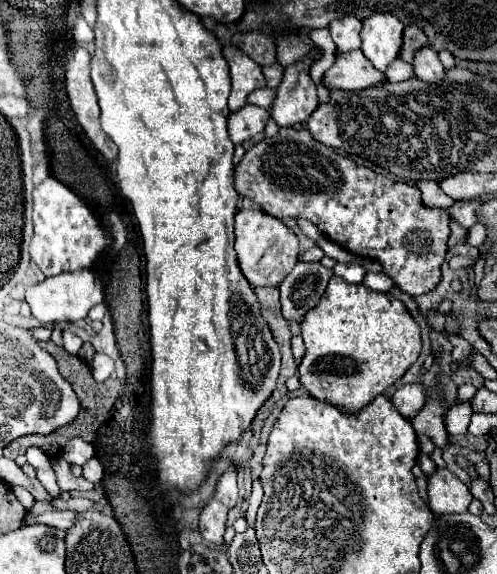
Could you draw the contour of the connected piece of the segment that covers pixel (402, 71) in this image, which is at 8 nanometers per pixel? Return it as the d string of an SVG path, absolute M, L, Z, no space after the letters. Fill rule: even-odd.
M398 59L396 63L392 63L392 69L388 69L388 81L404 81L414 77L414 67L402 59Z

